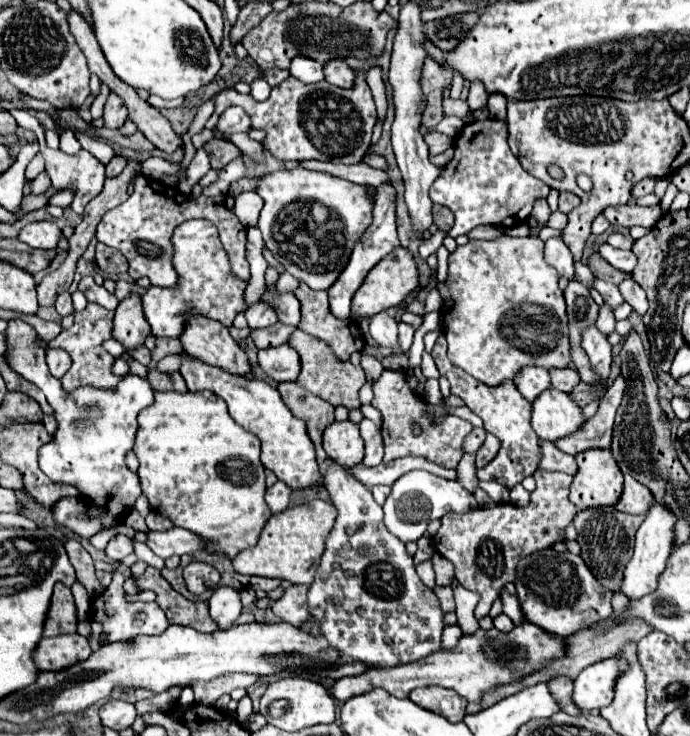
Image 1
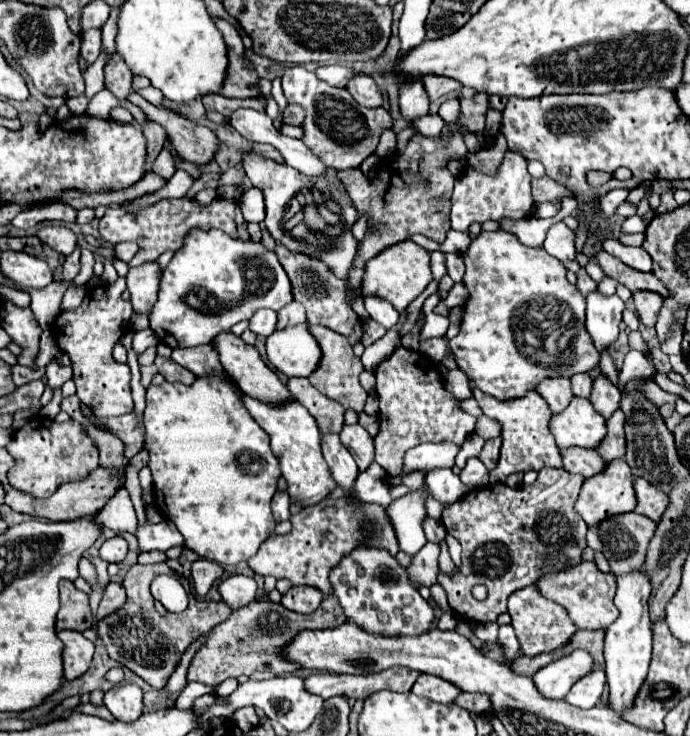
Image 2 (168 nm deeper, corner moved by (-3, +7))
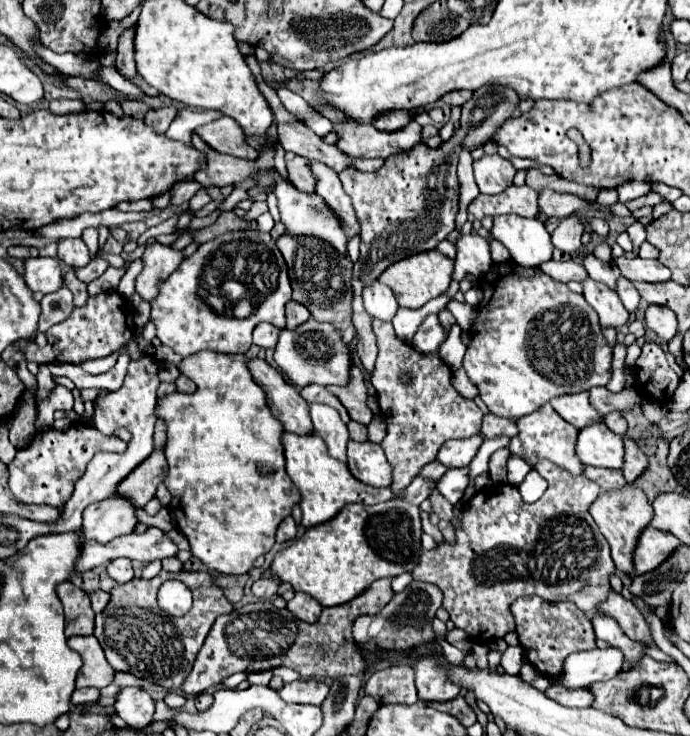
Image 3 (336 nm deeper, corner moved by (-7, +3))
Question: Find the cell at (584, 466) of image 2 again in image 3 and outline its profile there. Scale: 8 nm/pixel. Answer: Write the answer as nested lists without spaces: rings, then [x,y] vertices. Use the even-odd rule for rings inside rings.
[[[583,465],[583,475],[595,481],[603,491],[611,489],[621,489],[627,481],[623,479],[623,473],[619,469],[603,469],[603,467],[591,467]]]

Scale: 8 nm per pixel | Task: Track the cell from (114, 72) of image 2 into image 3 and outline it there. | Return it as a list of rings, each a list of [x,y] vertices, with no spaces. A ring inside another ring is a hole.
[[[127,29],[121,37],[119,37],[119,47],[117,47],[117,61],[115,61],[115,69],[123,75],[123,77],[135,77],[135,59],[133,59],[133,29]]]

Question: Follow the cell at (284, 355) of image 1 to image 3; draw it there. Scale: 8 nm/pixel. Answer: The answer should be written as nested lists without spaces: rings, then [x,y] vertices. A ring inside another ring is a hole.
[[[305,321],[303,325],[299,325],[293,331],[283,329],[279,335],[279,343],[275,347],[275,363],[279,365],[279,369],[289,377],[289,381],[297,387],[305,387],[311,383],[319,383],[319,385],[345,385],[349,379],[349,349],[345,349],[345,343],[341,341],[339,333],[325,323],[319,321]],[[323,343],[325,347],[331,349],[331,353],[321,353],[319,345]]]

